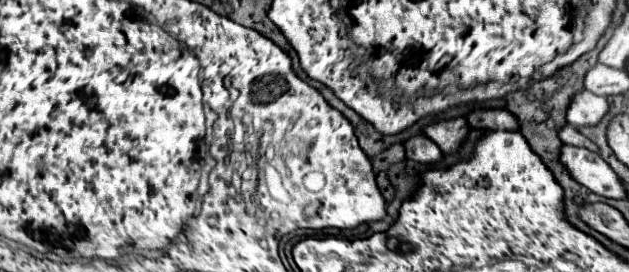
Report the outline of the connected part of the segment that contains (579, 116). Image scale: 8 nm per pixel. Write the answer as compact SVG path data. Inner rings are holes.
M578 91L574 93L568 111L566 111L566 121L574 127L582 125L596 125L602 115L608 111L608 101L602 95L594 95L592 91Z

